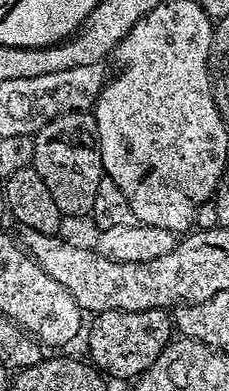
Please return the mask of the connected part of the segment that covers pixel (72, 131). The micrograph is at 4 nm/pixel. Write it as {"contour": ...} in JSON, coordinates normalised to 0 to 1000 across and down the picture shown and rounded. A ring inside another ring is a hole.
{"contour":[[[406,284],[301,286],[192,322],[148,340],[144,430],[175,455],[192,455],[192,476],[227,494],[245,527],[275,555],[393,552],[402,517],[419,509],[419,483],[454,455],[445,396],[428,391],[428,340]]]}

